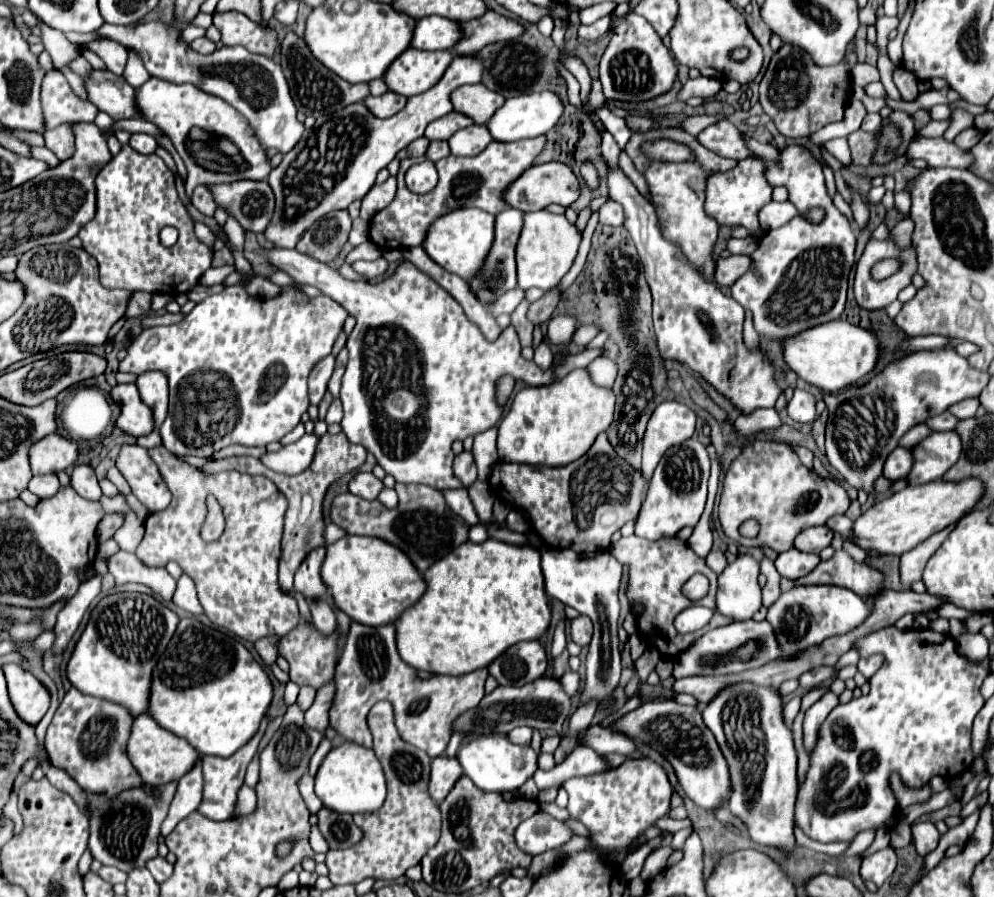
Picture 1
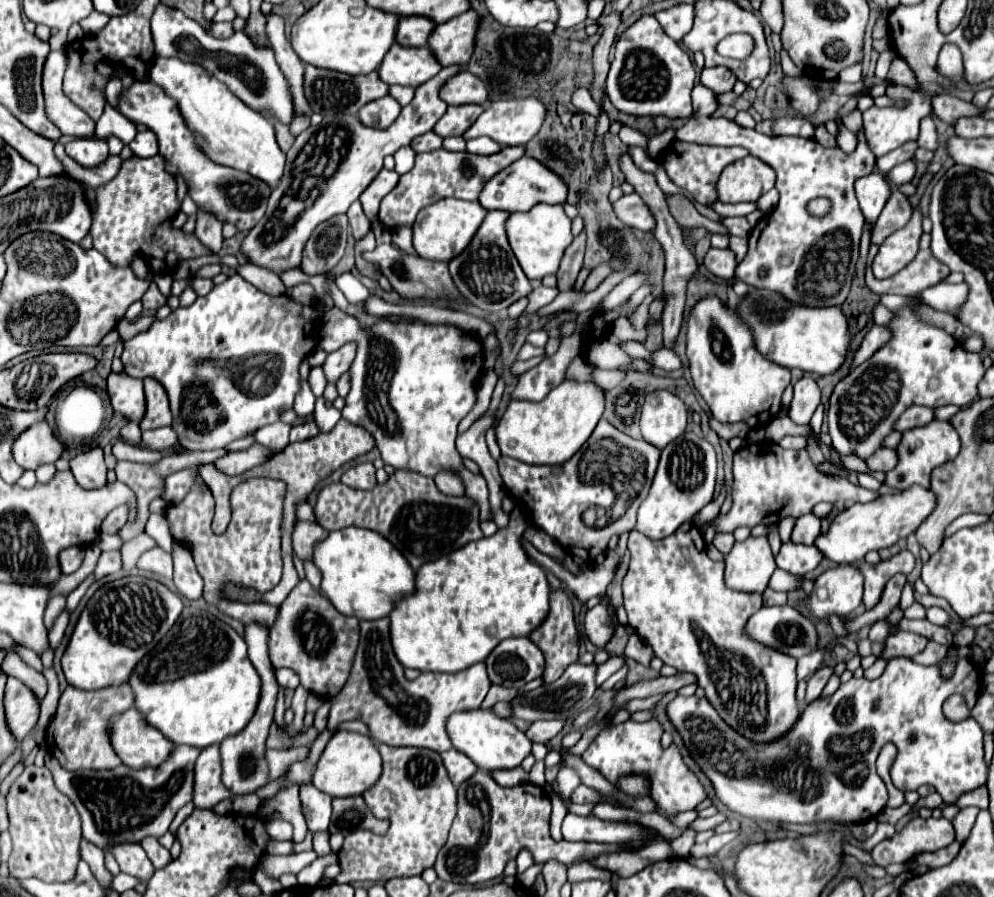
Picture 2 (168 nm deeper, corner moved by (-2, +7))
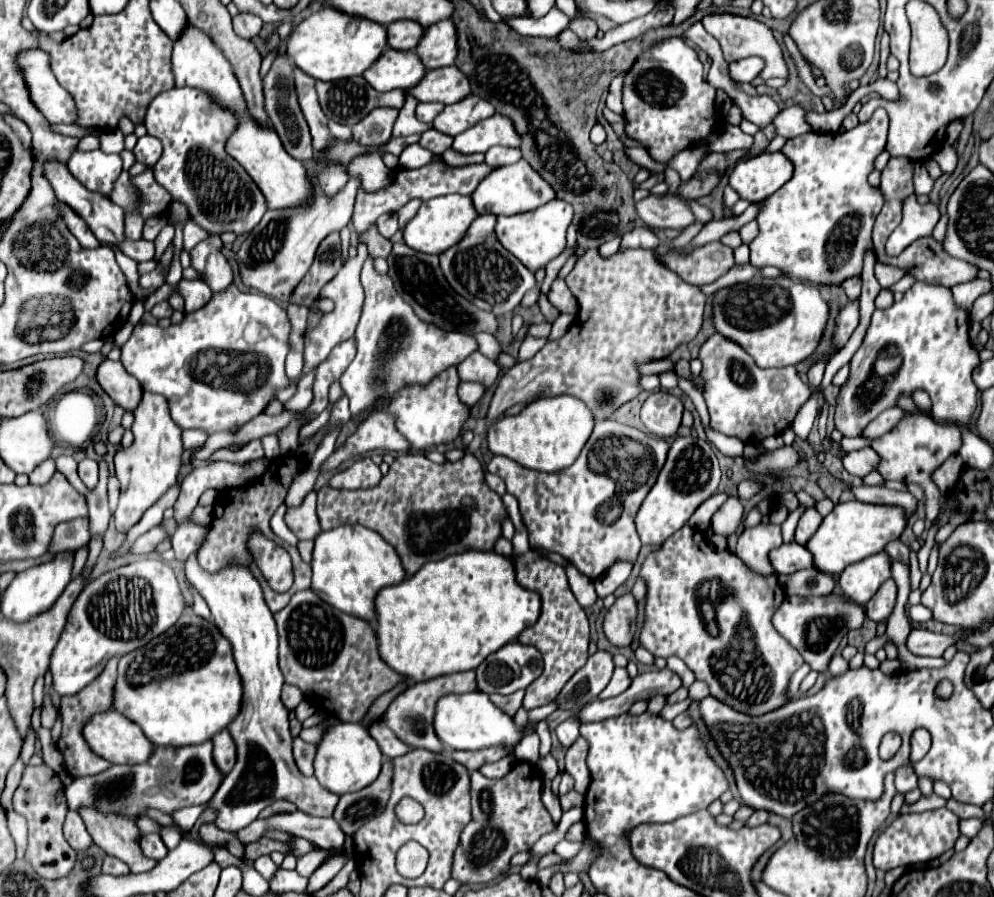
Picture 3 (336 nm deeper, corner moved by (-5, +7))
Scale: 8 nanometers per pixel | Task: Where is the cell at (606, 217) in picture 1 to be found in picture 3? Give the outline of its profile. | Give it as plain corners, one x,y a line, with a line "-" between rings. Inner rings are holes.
650,195
636,203
640,219
654,229
684,229
696,221
688,203
672,195

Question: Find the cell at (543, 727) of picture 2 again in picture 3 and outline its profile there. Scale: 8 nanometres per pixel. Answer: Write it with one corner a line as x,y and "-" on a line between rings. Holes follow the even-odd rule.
566,719
564,723
560,723
556,727
556,735
560,739
560,743
568,749
578,737
580,737
580,731
578,731
578,723
574,719

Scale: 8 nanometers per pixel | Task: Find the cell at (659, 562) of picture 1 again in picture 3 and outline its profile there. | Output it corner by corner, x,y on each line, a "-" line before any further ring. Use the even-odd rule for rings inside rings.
684,525
660,551
646,557
640,577
648,583
648,601
640,643
654,657
680,657
698,681
708,683
712,697
736,711
750,715
774,711
774,707
788,703
786,685
792,673
804,665
800,653
772,625
772,615
786,599
786,591
778,583
778,575
752,573
730,549
714,551
704,537
696,527

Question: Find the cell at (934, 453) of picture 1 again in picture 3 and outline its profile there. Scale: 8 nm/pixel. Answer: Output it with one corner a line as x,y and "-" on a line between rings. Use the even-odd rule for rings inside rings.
906,411
904,417
882,437
872,439
870,445
878,457
878,473
886,481
900,481
900,483
920,483
924,487
924,505
926,505
926,519
934,521
938,515
938,499
942,493
932,483
932,471
940,467
948,457
956,455
962,447
962,433
956,425
940,425
928,417
928,413

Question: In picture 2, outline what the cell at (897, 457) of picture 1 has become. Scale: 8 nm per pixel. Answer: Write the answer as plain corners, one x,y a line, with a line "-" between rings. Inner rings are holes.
883,447
881,451
873,453
873,457
867,459
867,465
871,471
891,471
895,465
899,463
899,455
895,449
889,449
889,447

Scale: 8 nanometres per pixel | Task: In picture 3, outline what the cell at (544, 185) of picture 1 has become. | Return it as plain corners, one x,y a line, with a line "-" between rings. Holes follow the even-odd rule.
520,159
518,163
514,163
512,167
500,167
494,169
488,177
484,177
476,191
470,195
474,209
482,215
482,213
492,213
492,215
516,215
516,213
524,213
524,211
532,211
544,203
548,203
550,199
554,199
556,193
552,191
552,187
548,187
548,183
544,183
544,179
540,179
540,175
536,175
532,171
532,167
528,167
528,163
524,159

